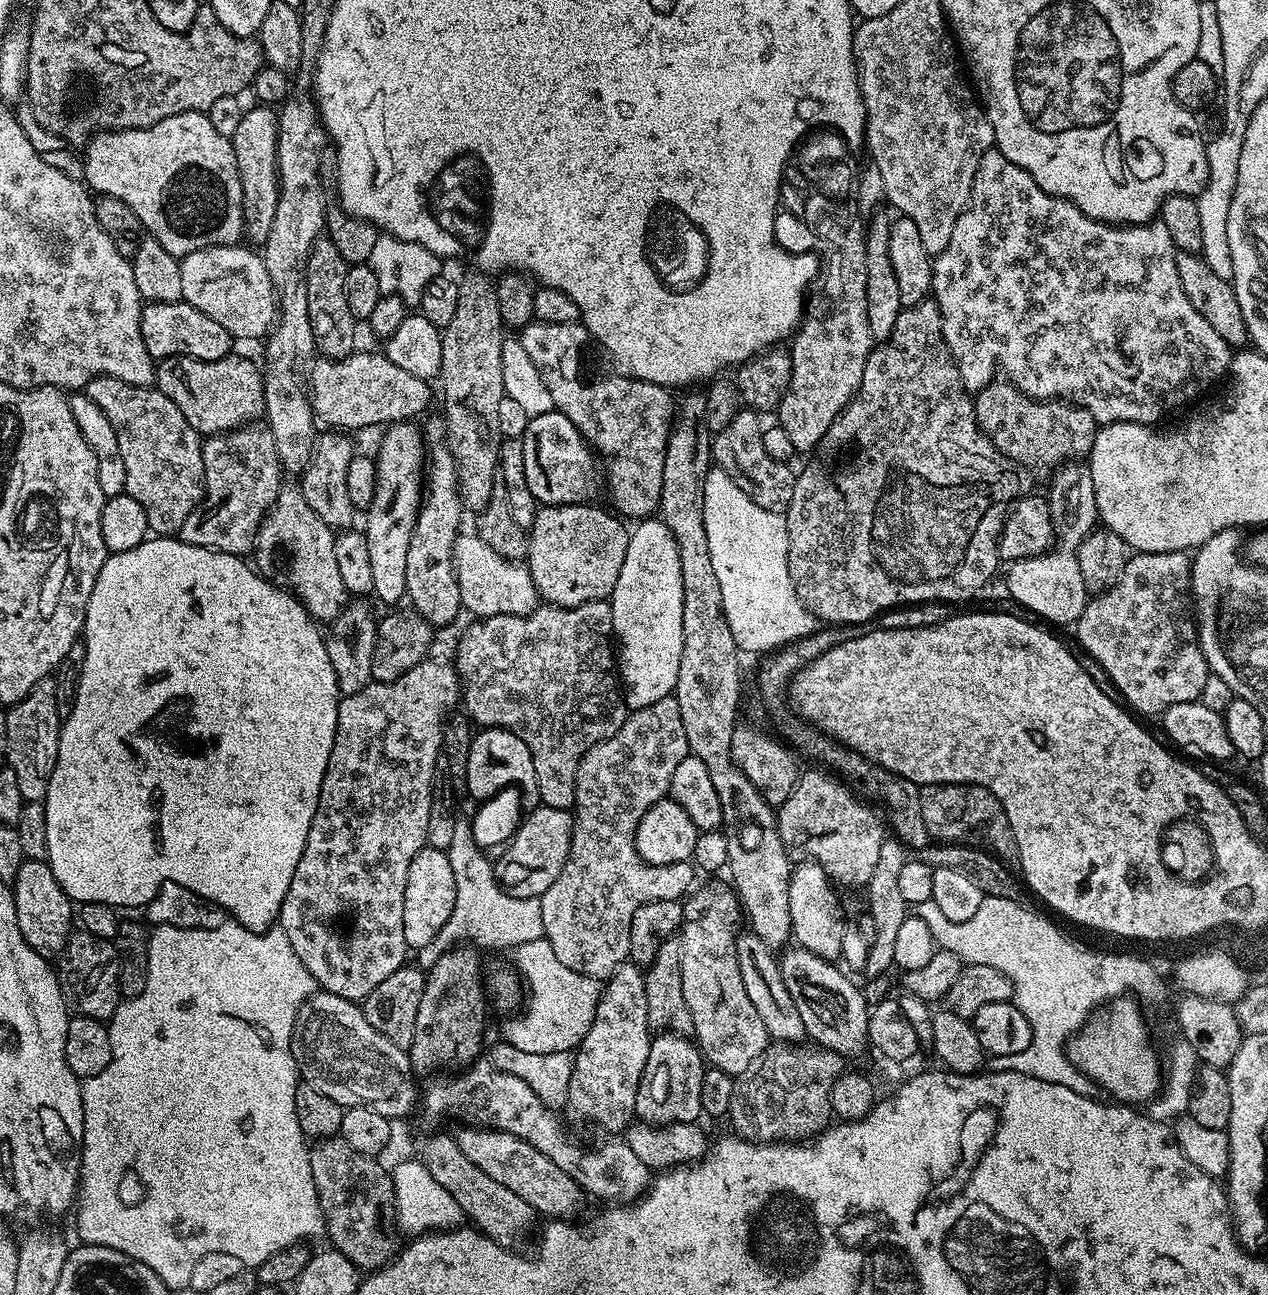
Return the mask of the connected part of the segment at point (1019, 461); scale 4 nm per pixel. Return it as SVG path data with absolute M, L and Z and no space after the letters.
M996 378L975 393L976 423L993 446L1021 469L1051 473L1062 464L1087 457L1094 446L1098 425L1090 410L1059 398L1035 400L1007 379Z

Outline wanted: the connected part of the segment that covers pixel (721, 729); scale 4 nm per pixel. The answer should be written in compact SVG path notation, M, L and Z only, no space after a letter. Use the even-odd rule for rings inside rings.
M692 390L687 393L688 397L684 401L679 401L678 415L675 417L672 425L672 431L668 433L668 445L664 448L664 465L662 466L662 490L660 491L660 507L658 509L659 519L664 521L664 525L670 530L670 534L674 534L674 542L678 542L678 558L682 562L682 584L684 586L684 598L682 606L682 662L678 662L678 682L676 683L675 698L678 702L678 714L682 714L682 726L686 729L686 742L688 743L688 751L691 755L698 758L698 762L702 762L702 766L706 766L707 772L710 774L710 783L714 785L714 791L718 793L718 802L722 802L722 818L724 823L722 831L724 837L728 839L728 866L727 871L732 872L731 887L734 889L742 907L743 915L746 917L747 927L758 938L762 938L762 942L766 942L766 946L773 950L780 950L785 947L793 939L792 922L790 916L790 882L793 872L793 861L788 861L790 849L784 845L780 837L780 831L776 825L776 812L773 805L766 802L766 798L754 786L754 782L750 782L750 778L746 778L746 774L742 774L742 770L738 770L738 766L734 762L734 758L730 754L730 742L734 738L734 730L738 727L736 720L736 711L740 708L740 659L742 653L734 642L734 634L730 634L730 622L724 613L722 606L722 589L718 586L718 577L714 574L714 565L710 562L710 542L706 542L706 522L704 521L704 491L706 490L706 478L714 467L712 459L712 438L713 433L708 428L706 422L706 402L707 395L703 391Z

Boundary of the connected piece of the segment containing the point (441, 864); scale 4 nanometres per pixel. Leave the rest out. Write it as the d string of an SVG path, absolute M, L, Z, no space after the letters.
M425 846L421 852L414 854L414 862L410 862L410 874L406 877L406 902L402 902L402 934L406 934L409 949L418 950L422 946L434 942L438 930L446 926L450 913L454 910L454 870L450 867L447 852Z

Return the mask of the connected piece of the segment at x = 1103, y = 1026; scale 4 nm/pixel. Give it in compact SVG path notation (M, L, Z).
M1132 998L1109 1000L1107 1004L1096 1009L1085 1022L1080 1031L1068 1041L1067 1053L1070 1062L1076 1069L1083 1072L1093 1085L1102 1085L1118 1102L1136 1102L1132 1100L1144 1100L1151 1102L1159 1095L1162 1087L1162 1060L1156 1057L1156 1048L1148 1037L1148 1024L1140 1013L1141 1005Z

